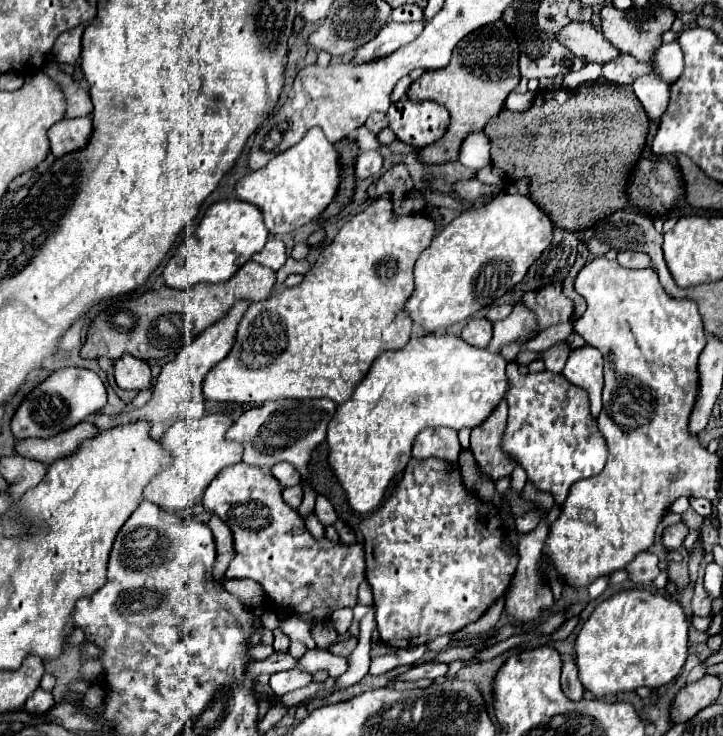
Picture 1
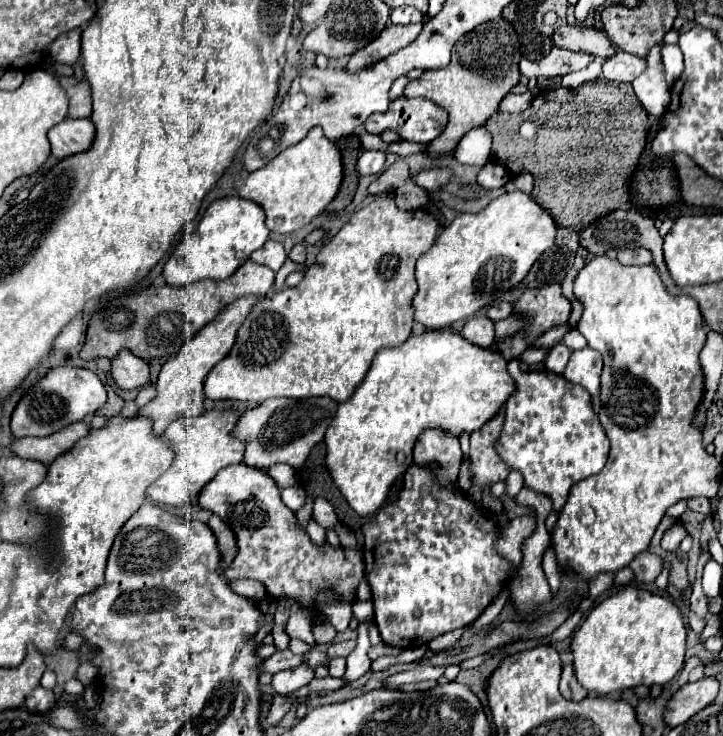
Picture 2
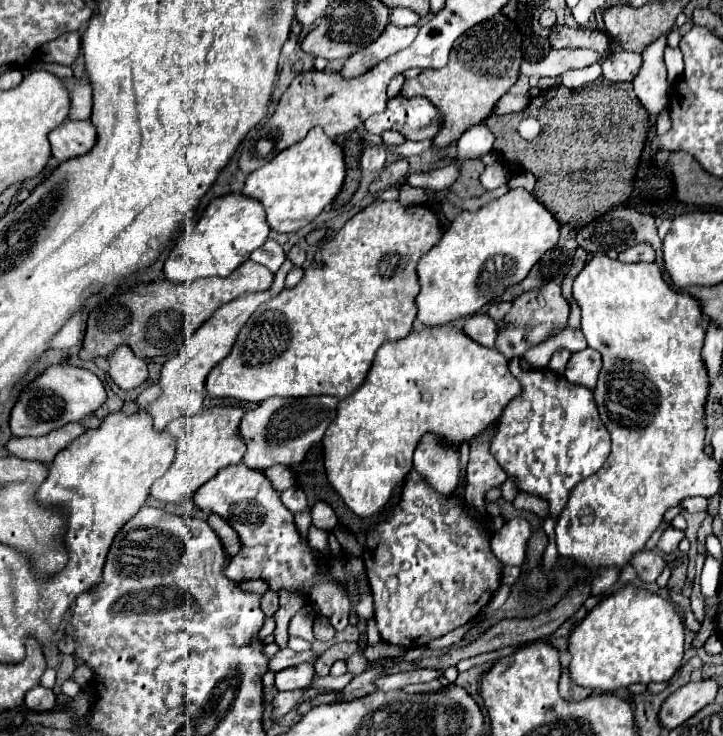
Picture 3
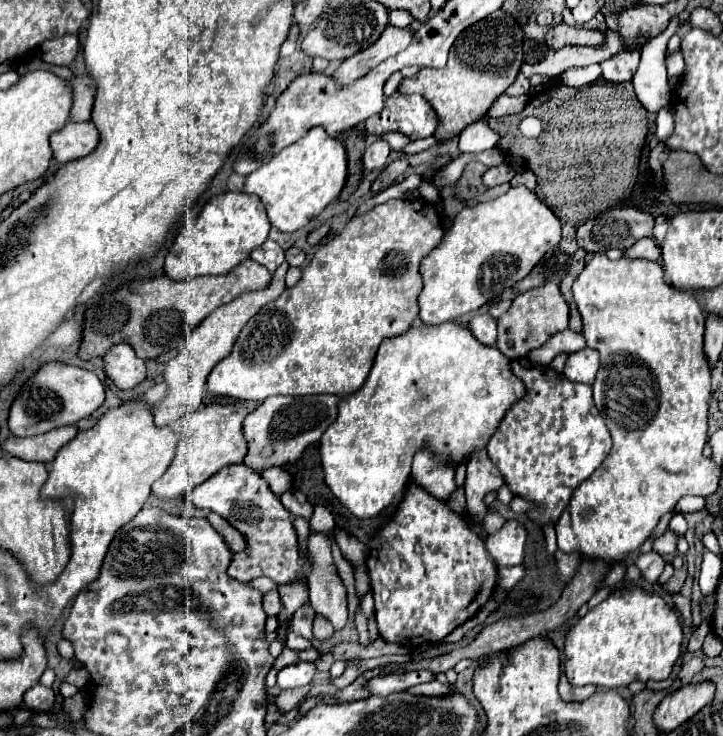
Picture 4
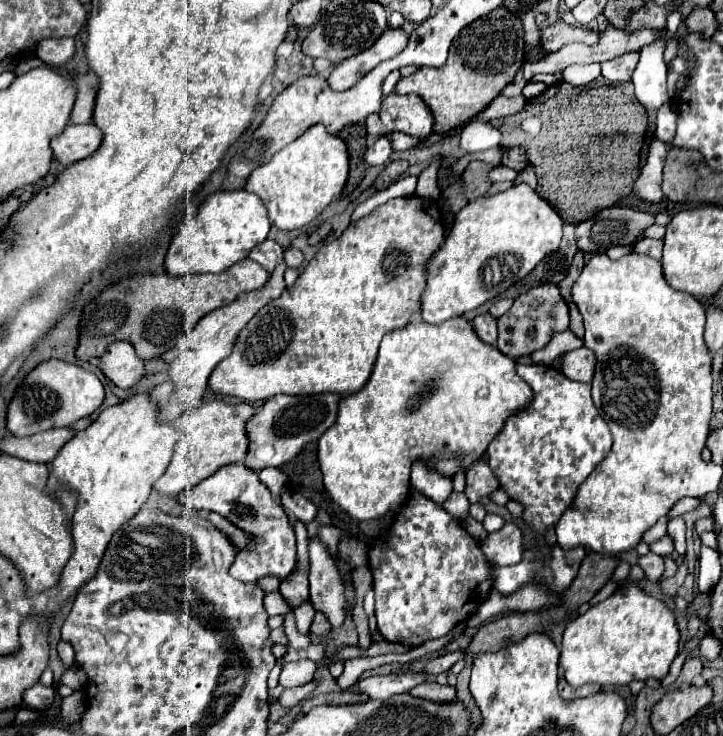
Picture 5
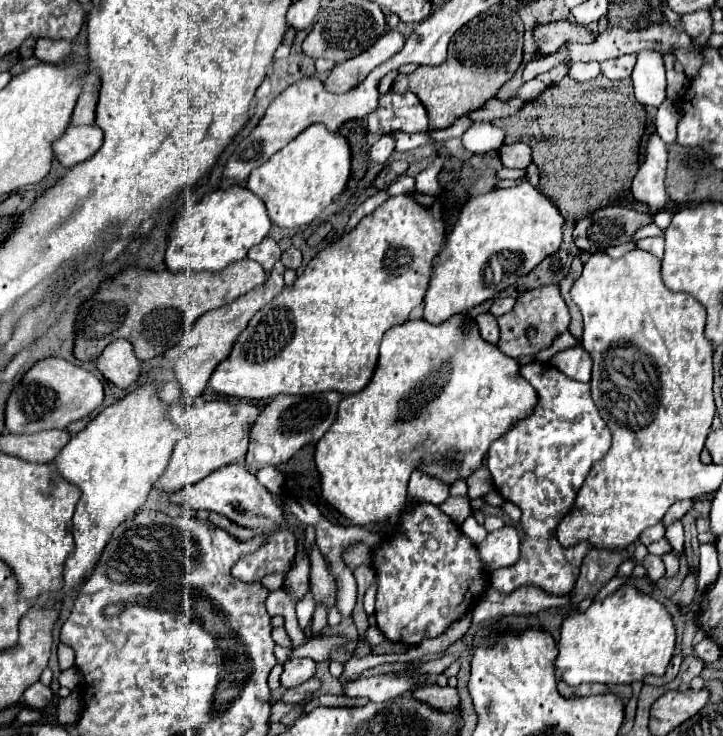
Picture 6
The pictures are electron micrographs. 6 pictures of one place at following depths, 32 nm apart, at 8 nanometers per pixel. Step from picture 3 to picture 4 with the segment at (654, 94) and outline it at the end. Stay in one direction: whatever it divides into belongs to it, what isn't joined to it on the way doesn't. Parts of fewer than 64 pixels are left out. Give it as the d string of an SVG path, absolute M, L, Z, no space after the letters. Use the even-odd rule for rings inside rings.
M678 14L670 18L668 28L652 38L648 44L640 48L640 64L636 68L636 74L632 78L636 98L642 102L642 106L648 112L658 112L662 106L670 102L670 88L668 88L668 76L666 76L666 44L676 34L680 26Z

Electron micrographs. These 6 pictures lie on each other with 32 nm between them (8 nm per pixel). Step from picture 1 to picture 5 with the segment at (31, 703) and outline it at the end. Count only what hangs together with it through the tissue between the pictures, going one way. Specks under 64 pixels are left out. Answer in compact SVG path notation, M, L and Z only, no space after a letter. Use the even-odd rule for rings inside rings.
M40 682L24 692L24 704L32 710L38 710L38 712L46 710L52 704L52 700L54 700L54 690L40 684Z

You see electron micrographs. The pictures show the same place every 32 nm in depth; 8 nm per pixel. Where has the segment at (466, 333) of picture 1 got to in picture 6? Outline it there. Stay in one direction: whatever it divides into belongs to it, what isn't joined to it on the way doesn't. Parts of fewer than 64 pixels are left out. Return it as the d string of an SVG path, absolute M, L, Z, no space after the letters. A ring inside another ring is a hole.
M484 312L484 314L480 314L476 320L478 320L478 326L480 326L482 338L484 338L486 342L490 342L490 344L496 344L498 338L500 338L500 328L498 328L496 318L494 318L490 312Z

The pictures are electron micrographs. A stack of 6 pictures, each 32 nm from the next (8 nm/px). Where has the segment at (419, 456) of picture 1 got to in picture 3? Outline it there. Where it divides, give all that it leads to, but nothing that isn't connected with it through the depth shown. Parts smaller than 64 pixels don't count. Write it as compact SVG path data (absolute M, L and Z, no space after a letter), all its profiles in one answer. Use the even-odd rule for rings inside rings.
M428 436L414 452L414 472L438 494L449 496L458 487L460 456L460 451L446 444L436 444L436 440Z

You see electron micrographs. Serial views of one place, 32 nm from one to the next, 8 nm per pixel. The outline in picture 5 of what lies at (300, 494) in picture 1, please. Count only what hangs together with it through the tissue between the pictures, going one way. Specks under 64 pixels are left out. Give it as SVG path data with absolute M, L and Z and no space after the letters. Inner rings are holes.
M286 492L282 496L282 506L288 512L288 516L294 516L296 520L302 520L304 524L314 522L316 514L318 514L318 508L310 500L306 500L304 496L300 496L300 494Z

